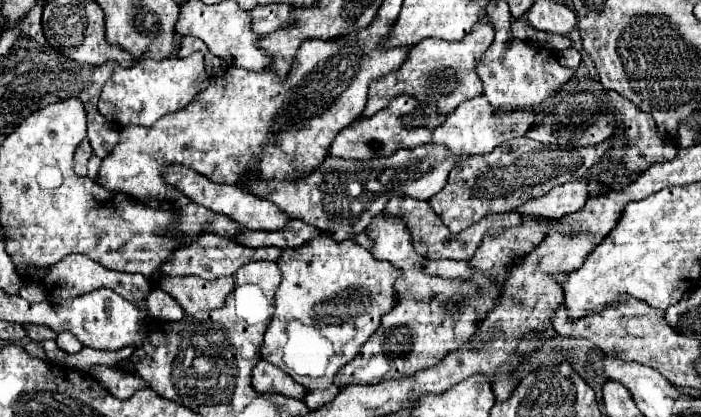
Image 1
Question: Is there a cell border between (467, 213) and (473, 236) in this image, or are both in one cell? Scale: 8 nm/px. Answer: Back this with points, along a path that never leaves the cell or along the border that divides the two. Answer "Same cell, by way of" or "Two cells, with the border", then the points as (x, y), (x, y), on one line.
Two cells, with the border (429, 201), (435, 214), (454, 233), (466, 230), (469, 226), (476, 224), (481, 218), (486, 218), (488, 215), (518, 211)

